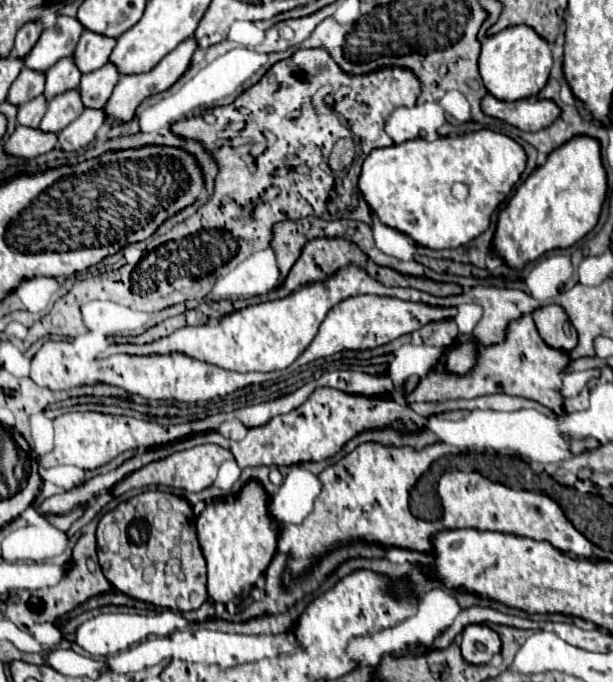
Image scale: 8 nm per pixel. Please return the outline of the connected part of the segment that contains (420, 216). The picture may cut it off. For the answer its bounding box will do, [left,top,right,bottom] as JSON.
[358,128,528,250]

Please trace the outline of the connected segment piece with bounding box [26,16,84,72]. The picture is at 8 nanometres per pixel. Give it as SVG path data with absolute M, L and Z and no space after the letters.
M58 16L56 24L42 32L36 46L26 56L26 66L32 70L46 72L64 56L72 56L76 42L80 40L84 26L78 18Z

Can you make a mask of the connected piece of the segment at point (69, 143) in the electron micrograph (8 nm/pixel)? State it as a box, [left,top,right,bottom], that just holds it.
[58,108,106,152]

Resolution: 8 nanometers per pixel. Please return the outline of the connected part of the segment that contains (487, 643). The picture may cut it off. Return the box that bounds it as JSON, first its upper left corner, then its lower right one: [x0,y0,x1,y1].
[462,624,500,664]

